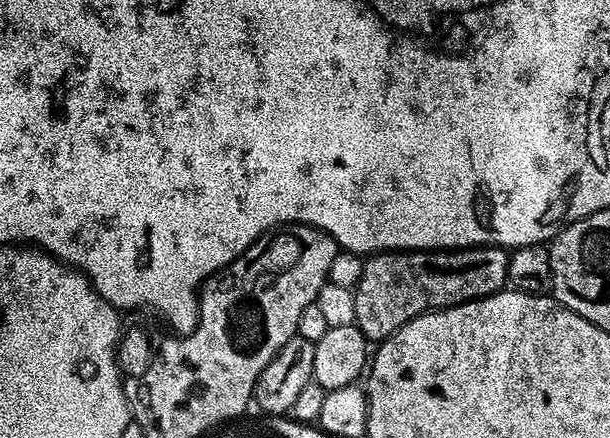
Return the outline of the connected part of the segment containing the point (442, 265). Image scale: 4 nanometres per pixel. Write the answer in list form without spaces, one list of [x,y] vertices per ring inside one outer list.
[[[495,245],[374,253],[364,262],[362,277],[351,293],[352,320],[363,331],[366,341],[380,343],[419,315],[500,293],[508,279],[509,253]]]

